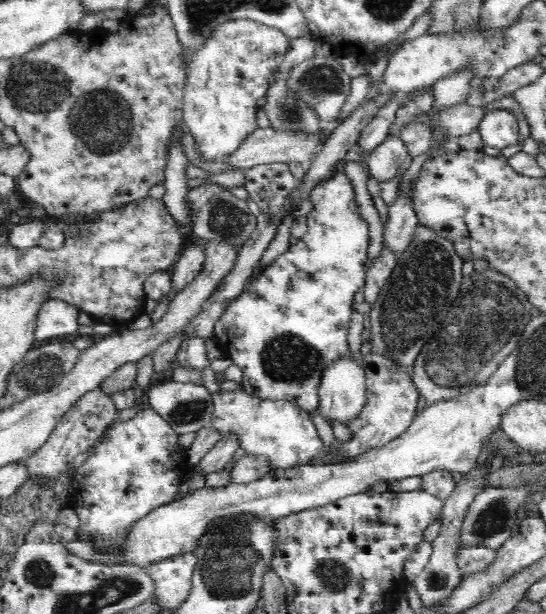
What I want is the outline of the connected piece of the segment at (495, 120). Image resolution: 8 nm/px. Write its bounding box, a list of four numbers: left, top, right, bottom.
[478,109,521,150]

